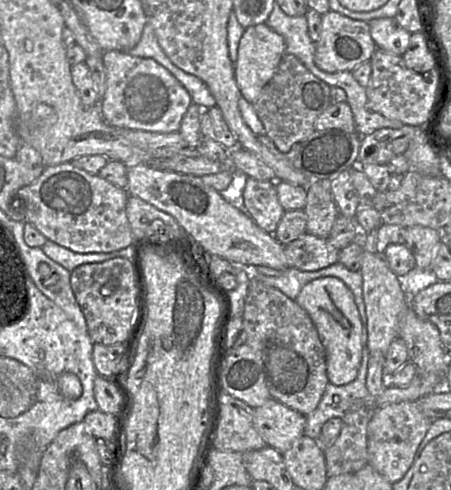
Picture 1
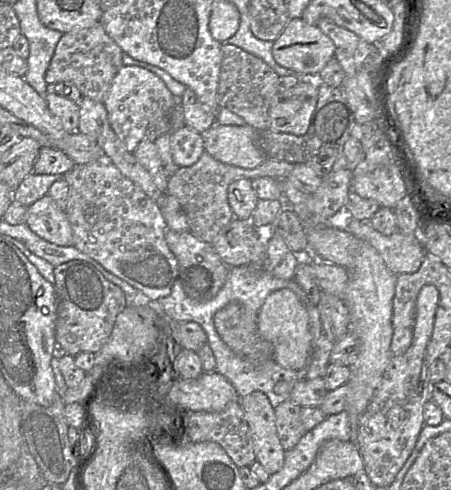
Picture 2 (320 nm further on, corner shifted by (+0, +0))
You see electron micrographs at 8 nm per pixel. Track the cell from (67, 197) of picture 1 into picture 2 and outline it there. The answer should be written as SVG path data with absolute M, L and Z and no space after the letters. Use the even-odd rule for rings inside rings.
M48 194L28 207L26 224L40 238L55 245L73 246L73 232L65 212Z

